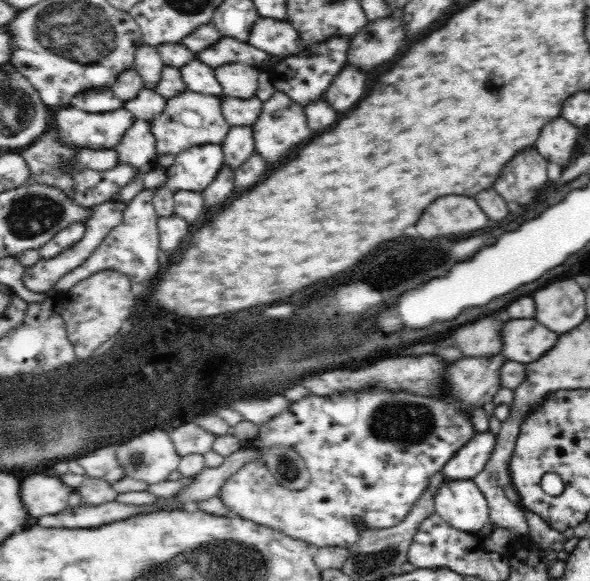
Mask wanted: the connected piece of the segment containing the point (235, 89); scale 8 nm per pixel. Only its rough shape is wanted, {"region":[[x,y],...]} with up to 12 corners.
{"region":[[246,63],[214,69],[222,96],[250,99],[259,73]]}

